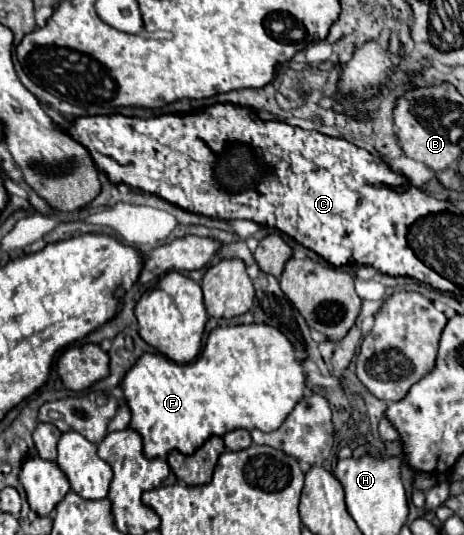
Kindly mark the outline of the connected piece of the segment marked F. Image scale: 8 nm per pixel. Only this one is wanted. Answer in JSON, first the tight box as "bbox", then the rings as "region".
{"bbox":[122,324,306,458],"region":[[[240,324],[214,328],[208,334],[202,356],[188,364],[176,364],[162,354],[142,354],[126,374],[122,388],[132,412],[130,428],[140,432],[144,454],[148,458],[166,458],[172,450],[194,454],[210,436],[224,436],[230,430],[276,430],[286,420],[286,414],[304,398],[306,372],[294,354],[294,344],[278,328],[268,324]]]}

